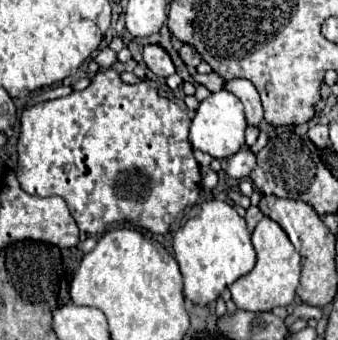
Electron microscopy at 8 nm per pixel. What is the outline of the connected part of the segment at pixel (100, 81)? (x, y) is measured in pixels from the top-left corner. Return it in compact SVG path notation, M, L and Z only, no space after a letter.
M107 69L107 71L97 71L97 75L91 79L89 87L83 91L73 91L67 97L61 99L53 99L53 101L45 101L39 103L35 107L29 107L23 111L21 115L21 133L19 133L19 143L17 143L17 151L19 151L19 165L17 165L17 179L19 185L25 193L29 195L37 195L37 197L49 197L49 195L59 195L65 199L71 217L75 219L77 227L81 229L81 233L99 237L107 231L109 225L119 223L119 221L129 221L149 233L161 235L169 231L169 225L175 221L175 217L183 211L187 206L193 206L199 198L201 191L201 173L199 173L199 165L193 157L193 149L189 143L189 127L191 127L191 119L189 115L179 109L173 101L161 97L157 93L155 87L151 87L149 83L135 83L135 85L125 85L119 79L119 73L115 69Z

